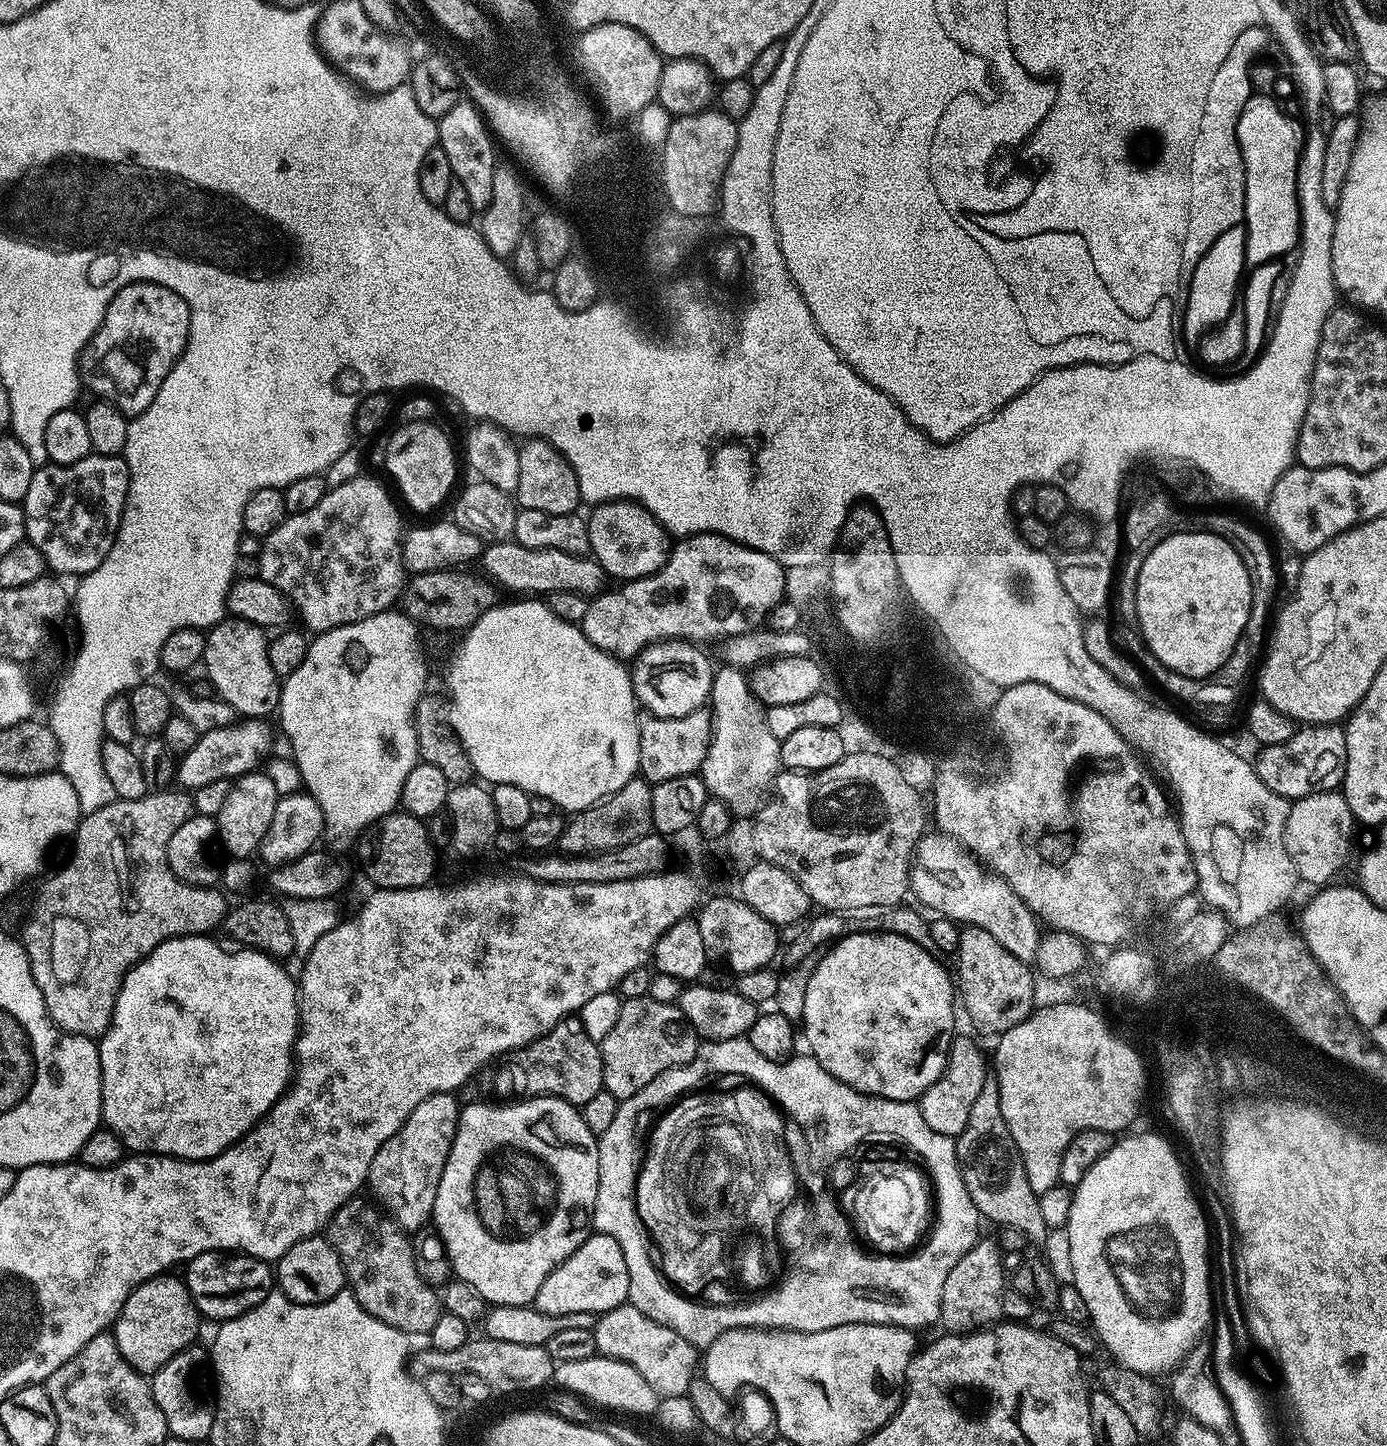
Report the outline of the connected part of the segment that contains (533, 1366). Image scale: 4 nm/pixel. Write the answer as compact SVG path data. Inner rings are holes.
M469 1338L458 1350L438 1352L427 1350L420 1357L415 1357L414 1364L424 1372L469 1372L486 1378L492 1387L493 1393L524 1392L527 1388L540 1388L544 1383L553 1379L556 1370L556 1361L553 1360L547 1347L518 1346L518 1342L498 1342L487 1338Z

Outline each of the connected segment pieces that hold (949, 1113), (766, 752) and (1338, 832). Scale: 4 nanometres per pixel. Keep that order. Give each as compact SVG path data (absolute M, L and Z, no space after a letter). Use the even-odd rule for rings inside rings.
M953 1035L944 1072L918 1100L922 1118L926 1118L926 1126L930 1126L930 1130L938 1130L938 1134L946 1134L953 1138L960 1136L962 1130L966 1130L970 1109L978 1099L978 1090L982 1090L982 1082L986 1075L984 1056L980 1053L979 1046L970 1037L960 1035Z
M720 666L712 677L712 694L710 697L710 715L712 718L712 737L706 750L704 765L699 775L708 787L709 797L726 802L733 817L755 817L765 803L774 781L781 771L780 741L770 734L770 726L766 726L764 714L766 708L752 692L749 677L739 668Z
M1343 791L1315 792L1291 801L1286 818L1284 845L1286 854L1296 867L1297 877L1308 884L1324 886L1348 864L1348 855L1352 852L1352 827L1358 821L1352 816L1348 799Z

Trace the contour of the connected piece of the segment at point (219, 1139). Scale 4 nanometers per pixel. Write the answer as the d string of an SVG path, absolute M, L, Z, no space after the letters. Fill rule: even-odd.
M208 934L199 936L175 936L173 940L162 942L150 953L147 958L135 964L124 976L124 981L120 987L120 993L114 1006L112 1021L108 1031L99 1037L98 1047L100 1050L100 1061L102 1062L102 1110L104 1111L102 1120L107 1127L111 1128L114 1135L123 1142L125 1149L132 1154L151 1154L153 1156L175 1156L177 1160L209 1160L214 1158L220 1152L224 1152L232 1144L236 1144L244 1135L251 1130L263 1116L271 1110L280 1097L287 1093L290 1087L290 1081L294 1076L294 1049L296 1046L296 1037L298 1035L298 1025L300 1024L300 1006L298 1003L298 984L286 969L283 968L281 961L277 957L270 956L266 952L257 952L255 948L237 947L237 952L227 952L222 945Z

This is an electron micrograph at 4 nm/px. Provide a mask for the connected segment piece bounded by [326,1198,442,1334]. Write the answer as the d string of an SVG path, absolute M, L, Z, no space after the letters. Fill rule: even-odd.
M360 1199L346 1201L326 1225L326 1239L338 1250L338 1258L342 1258L347 1287L374 1318L409 1334L431 1333L442 1305L437 1289L418 1274L409 1233L371 1199Z

